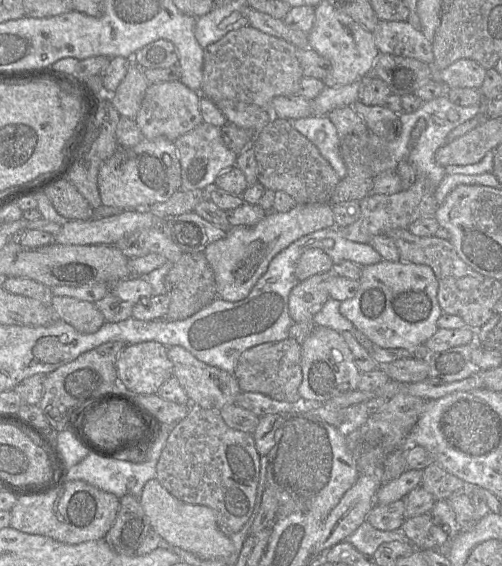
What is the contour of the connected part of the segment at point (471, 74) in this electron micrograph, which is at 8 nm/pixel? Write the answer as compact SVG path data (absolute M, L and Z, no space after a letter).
M459 59L438 74L446 90L454 88L479 90L485 79L486 70L471 59Z

